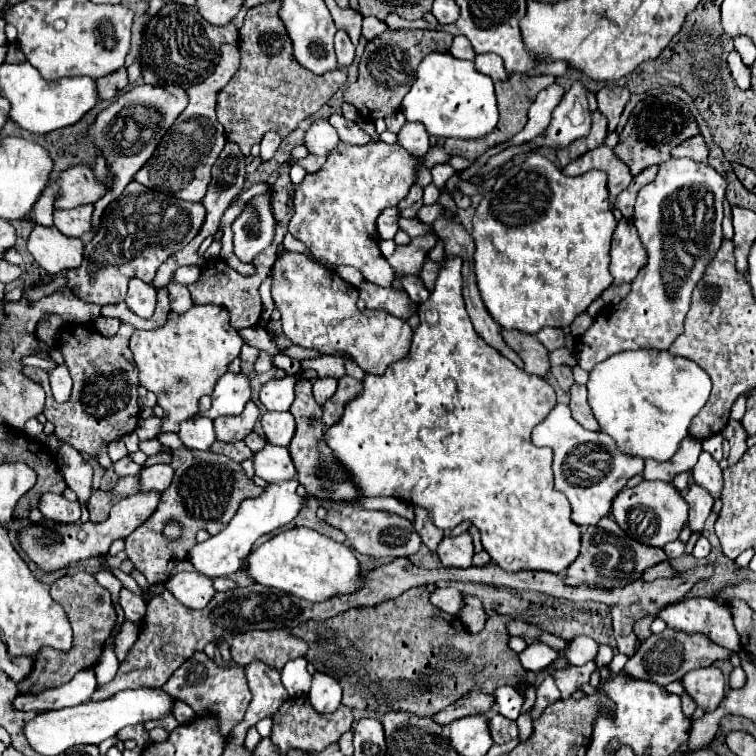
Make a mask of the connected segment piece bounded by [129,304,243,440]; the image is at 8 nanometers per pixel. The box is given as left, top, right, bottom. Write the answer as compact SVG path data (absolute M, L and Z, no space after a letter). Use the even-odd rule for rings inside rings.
M207 304L193 306L189 312L177 316L171 312L165 326L155 330L135 330L131 336L131 350L139 368L139 384L155 392L157 404L167 412L165 418L149 416L139 420L139 440L155 438L159 432L177 432L183 420L189 420L199 410L199 400L213 392L213 386L229 364L239 356L243 338L229 324L225 308Z

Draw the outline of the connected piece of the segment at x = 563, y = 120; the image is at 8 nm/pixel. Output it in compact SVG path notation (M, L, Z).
M577 80L553 110L553 120L545 130L545 146L567 146L577 138L585 138L589 130L591 112L587 106L587 88Z

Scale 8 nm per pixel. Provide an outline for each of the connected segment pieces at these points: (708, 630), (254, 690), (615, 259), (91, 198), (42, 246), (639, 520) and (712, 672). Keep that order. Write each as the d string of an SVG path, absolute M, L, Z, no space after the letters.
M685 598L661 608L659 618L673 630L701 632L719 646L729 650L741 648L733 626L733 616L729 614L729 606L725 602L713 598Z
M251 662L249 666L245 666L245 676L249 680L253 700L243 722L239 722L227 736L227 742L233 744L243 744L247 730L259 720L273 716L277 708L289 698L289 694L285 694L285 688L281 686L279 670L265 666L265 662Z
M621 218L613 234L613 244L611 244L609 270L613 276L613 284L631 282L641 270L641 266L645 264L645 260L647 256L639 242L633 222L627 218Z
M79 164L61 172L57 178L57 184L59 184L59 190L53 206L59 210L67 210L81 204L89 204L89 202L95 204L107 192L109 178L105 184L101 184L97 182L89 166Z
M35 224L27 240L27 250L35 262L47 270L47 274L77 268L83 260L81 238L69 238L55 230L55 226Z
M645 480L635 488L623 488L613 500L611 514L615 516L617 524L625 530L625 534L629 534L631 538L645 542L647 546L663 548L667 542L679 538L679 532L687 524L687 502L675 490L673 484Z
M713 664L705 668L697 668L683 676L685 692L707 712L715 710L725 698L725 676Z

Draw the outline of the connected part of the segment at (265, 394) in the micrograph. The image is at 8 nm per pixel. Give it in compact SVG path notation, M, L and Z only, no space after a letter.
M303 372L285 376L281 380L269 380L259 394L263 406L267 410L289 410L295 398L295 384L301 378L303 378Z

